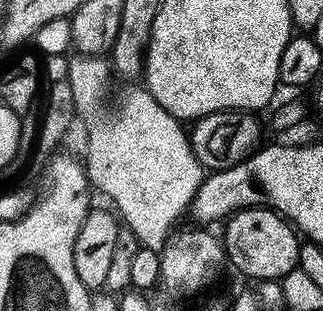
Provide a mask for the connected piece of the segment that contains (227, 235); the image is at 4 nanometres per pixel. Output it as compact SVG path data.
M270 207L239 209L226 218L222 226L222 246L226 260L239 273L252 277L255 283L267 280L280 282L291 271L299 268L300 234L286 217Z

